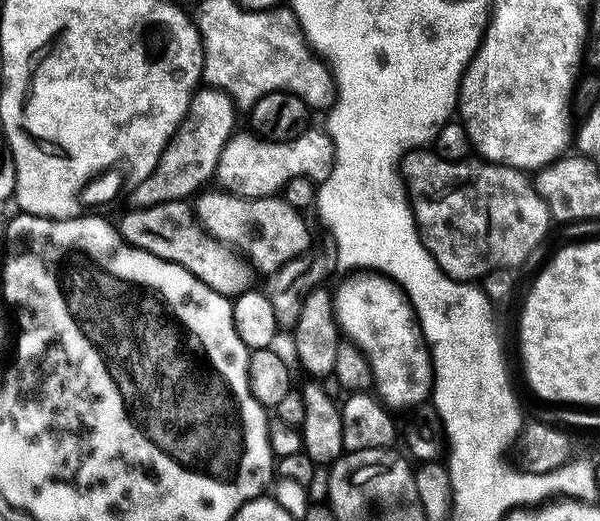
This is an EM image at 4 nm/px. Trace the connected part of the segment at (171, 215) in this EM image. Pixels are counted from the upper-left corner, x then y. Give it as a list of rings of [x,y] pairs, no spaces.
[[[187,201],[164,202],[129,211],[123,214],[122,221],[117,221],[116,227],[130,244],[135,244],[140,250],[148,250],[148,254],[156,254],[156,258],[184,266],[184,270],[196,274],[200,282],[212,286],[212,290],[221,296],[233,298],[241,292],[251,291],[251,265],[230,245],[221,244],[214,236],[209,236]]]

